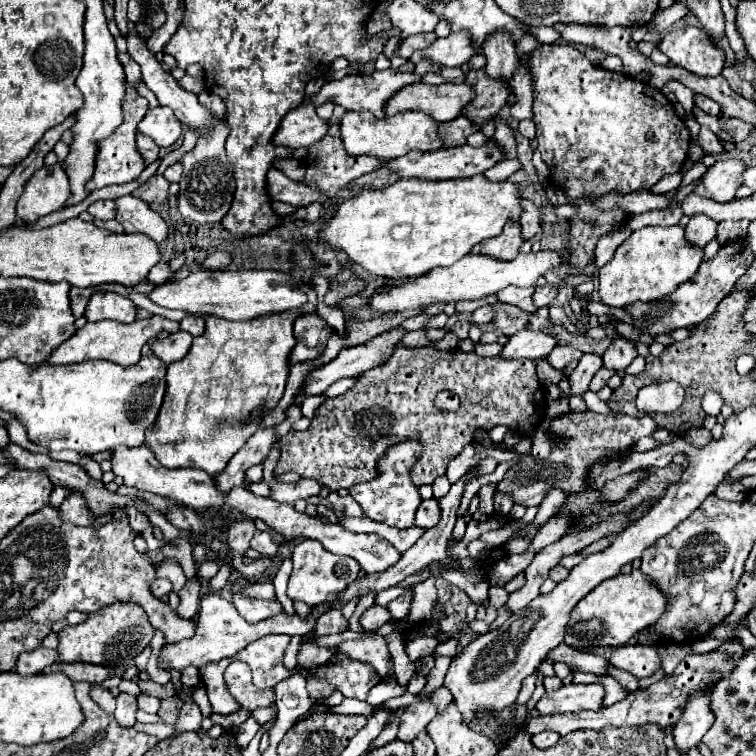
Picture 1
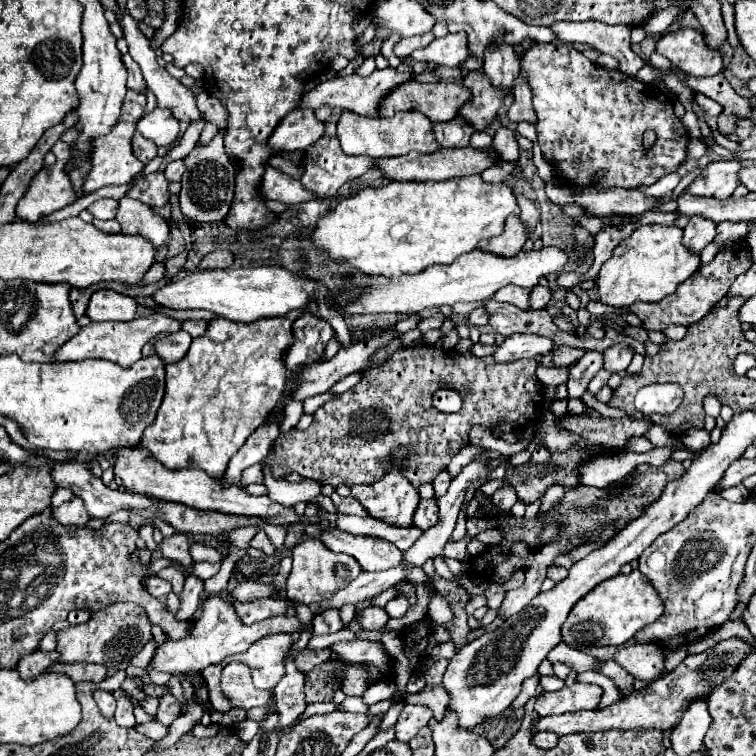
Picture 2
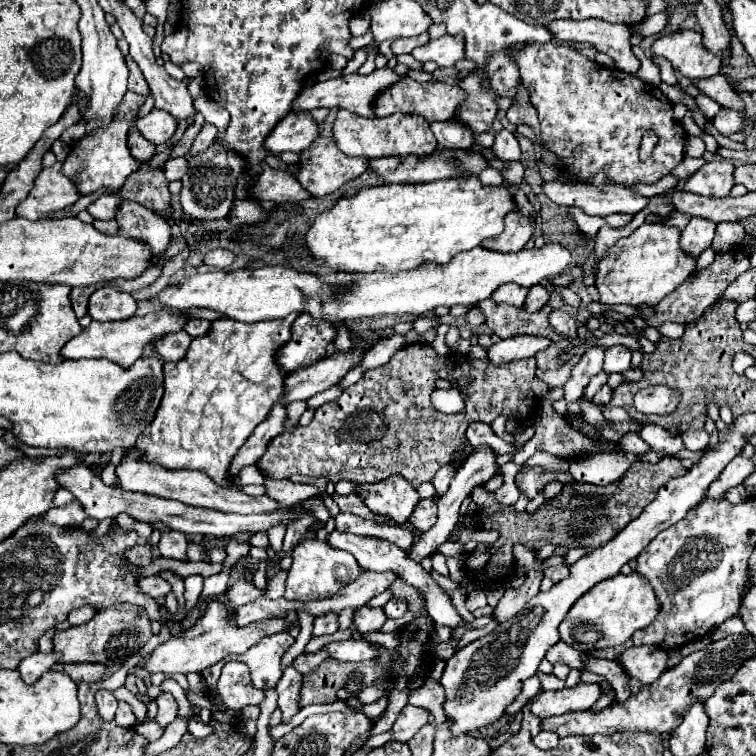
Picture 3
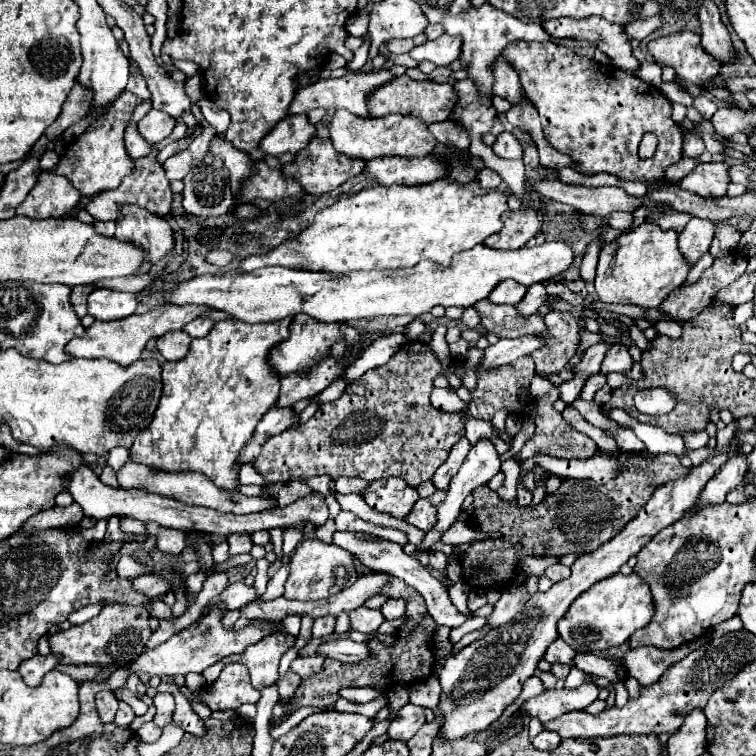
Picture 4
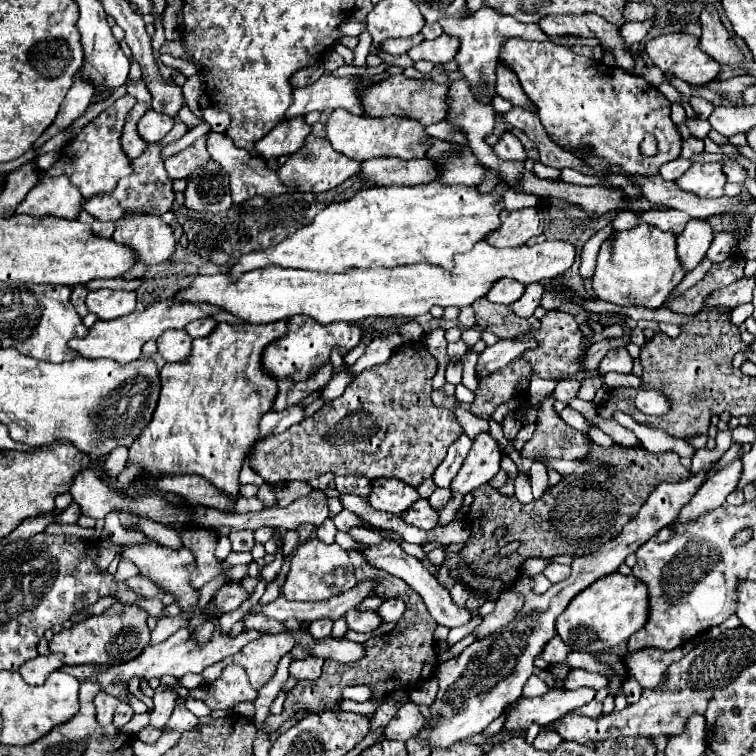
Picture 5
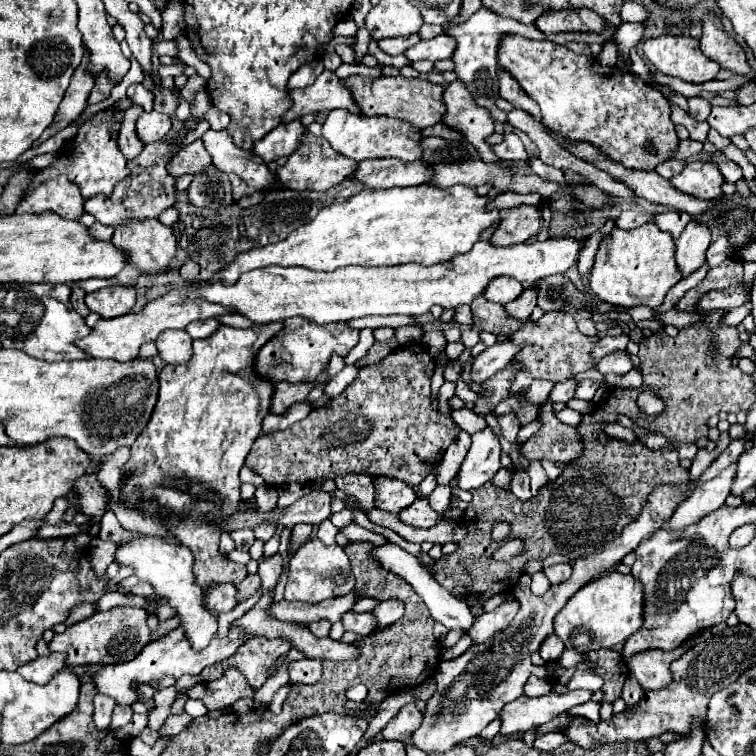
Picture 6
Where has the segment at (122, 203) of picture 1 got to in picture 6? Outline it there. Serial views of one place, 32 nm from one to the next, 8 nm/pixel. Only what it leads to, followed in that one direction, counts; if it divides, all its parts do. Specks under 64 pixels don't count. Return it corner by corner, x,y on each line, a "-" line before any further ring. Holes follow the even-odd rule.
152,218
152,220
128,220
128,224
120,224
120,228
114,230
112,242
130,256
130,264
140,266
148,274
164,270
176,252
176,238
174,238
172,228
158,224
156,218

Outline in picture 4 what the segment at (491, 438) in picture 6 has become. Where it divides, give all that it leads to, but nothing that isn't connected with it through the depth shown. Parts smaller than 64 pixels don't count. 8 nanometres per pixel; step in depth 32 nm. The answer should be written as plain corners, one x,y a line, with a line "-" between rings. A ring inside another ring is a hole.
482,440
482,442
478,442
476,446
472,446
472,450
468,452
468,460
464,460
460,472
452,478
452,484
450,484
450,488
448,488
448,494
446,494
446,498
444,498
444,500
440,502
440,506
438,506
438,522
436,522
436,526
434,526
432,530
428,530
426,536
424,536
424,540
416,546
418,552
430,552
432,546
442,540
444,532
456,522
464,498
466,498
468,494
472,494
474,488
478,488
478,486
482,486
482,484
488,484
488,480
490,480
492,476
496,476
498,472
500,472
500,458
498,458
498,452
496,452
496,448
492,446
492,442

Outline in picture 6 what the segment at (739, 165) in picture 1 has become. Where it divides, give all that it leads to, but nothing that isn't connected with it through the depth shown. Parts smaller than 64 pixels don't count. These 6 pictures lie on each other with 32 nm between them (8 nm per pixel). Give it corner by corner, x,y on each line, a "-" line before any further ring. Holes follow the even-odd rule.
690,162
682,174
672,178
672,184
686,194
712,200
722,196
724,176
714,162

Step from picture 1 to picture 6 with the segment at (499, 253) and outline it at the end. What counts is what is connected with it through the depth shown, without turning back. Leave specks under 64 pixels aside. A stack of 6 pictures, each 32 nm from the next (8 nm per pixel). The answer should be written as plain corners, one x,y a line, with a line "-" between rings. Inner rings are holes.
520,206
512,210
500,210
500,226
494,230
488,242
494,246
514,246
540,232
540,208

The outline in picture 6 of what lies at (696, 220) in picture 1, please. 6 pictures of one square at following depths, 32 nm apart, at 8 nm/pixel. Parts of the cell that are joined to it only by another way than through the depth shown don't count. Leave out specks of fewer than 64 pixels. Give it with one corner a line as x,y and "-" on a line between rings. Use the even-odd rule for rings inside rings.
688,222
680,238
676,240
676,262
680,266
682,276
688,276
706,260
704,254
712,242
712,232
708,226
700,222

